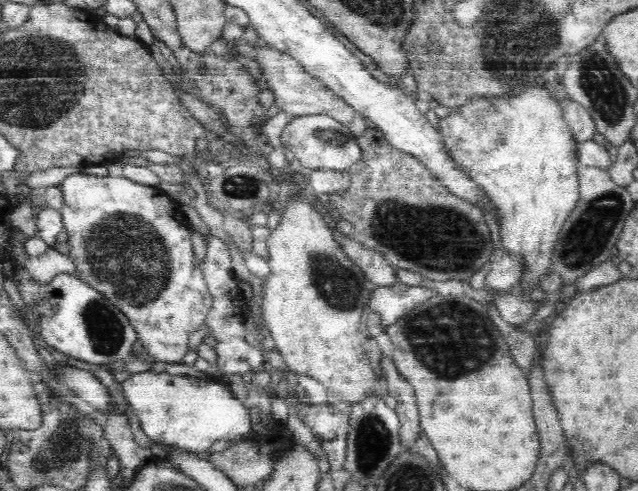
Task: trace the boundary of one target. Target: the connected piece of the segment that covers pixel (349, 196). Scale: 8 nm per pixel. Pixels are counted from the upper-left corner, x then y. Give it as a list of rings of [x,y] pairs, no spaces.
[[[366,129],[365,132],[363,132],[363,135],[356,138],[356,142],[361,149],[361,158],[359,158],[357,162],[351,165],[347,170],[351,177],[349,188],[344,192],[333,192],[333,194],[326,196],[325,200],[330,210],[334,212],[338,219],[351,222],[354,234],[356,234],[355,239],[357,242],[360,242],[363,246],[383,255],[385,260],[387,260],[394,269],[417,272],[417,274],[420,274],[422,278],[425,277],[431,281],[447,282],[455,280],[457,282],[469,282],[472,276],[475,276],[477,272],[481,271],[486,266],[489,267],[495,247],[493,245],[493,240],[491,239],[491,232],[485,223],[483,213],[479,206],[475,205],[475,203],[465,202],[465,199],[461,199],[461,197],[457,197],[457,195],[451,193],[443,183],[437,182],[437,177],[435,177],[435,175],[433,175],[433,173],[431,173],[423,163],[419,162],[417,157],[389,145],[389,142],[385,139],[385,136],[380,129]]]

